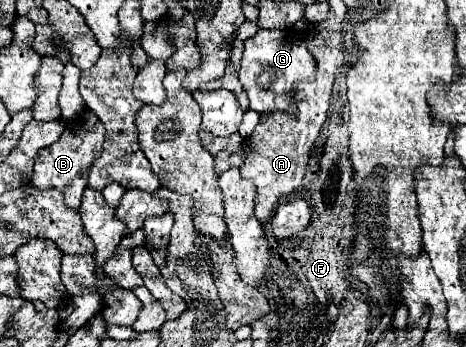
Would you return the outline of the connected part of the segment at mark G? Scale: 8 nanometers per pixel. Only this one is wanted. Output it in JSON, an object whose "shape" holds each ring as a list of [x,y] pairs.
{"shape":[[[258,29],[254,37],[244,41],[244,55],[240,65],[240,83],[250,99],[250,109],[264,115],[284,111],[290,117],[296,115],[294,87],[300,81],[314,81],[316,59],[306,49],[302,39],[290,37],[280,29]]]}

